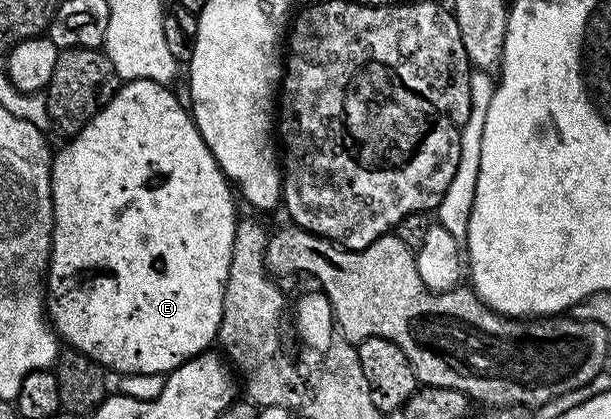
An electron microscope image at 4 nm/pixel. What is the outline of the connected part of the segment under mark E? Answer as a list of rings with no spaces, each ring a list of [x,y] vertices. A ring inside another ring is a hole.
[[[153,80],[123,82],[115,95],[103,105],[103,109],[97,112],[97,116],[82,126],[60,150],[56,149],[51,160],[51,199],[55,205],[55,223],[51,237],[51,262],[47,266],[45,283],[47,316],[56,335],[70,349],[89,356],[108,371],[116,370],[119,376],[170,374],[183,362],[204,353],[210,347],[207,345],[216,341],[222,324],[223,293],[233,260],[236,195],[219,161],[212,156],[201,132],[195,127],[194,118],[185,109],[184,103],[183,106],[179,103],[178,96],[171,89],[170,85]]]

